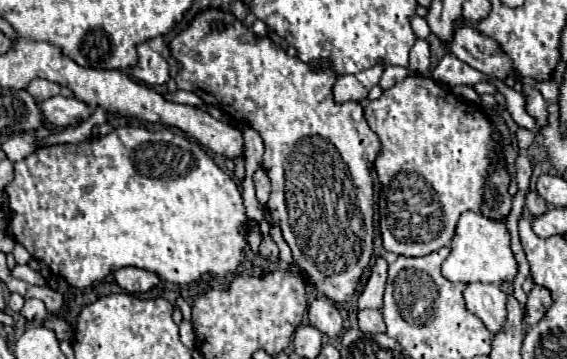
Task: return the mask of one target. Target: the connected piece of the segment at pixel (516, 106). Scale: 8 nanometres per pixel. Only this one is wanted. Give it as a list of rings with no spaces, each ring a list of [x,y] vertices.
[[[494,80],[494,86],[498,88],[498,92],[502,92],[502,94],[504,94],[506,102],[510,104],[506,110],[512,114],[514,122],[516,122],[518,126],[530,128],[534,134],[538,134],[538,132],[540,132],[540,128],[536,126],[534,118],[530,118],[530,114],[526,114],[526,110],[524,110],[524,98],[522,98],[522,94],[520,94],[520,92],[514,92],[514,90],[512,90],[510,86],[506,86],[502,80]]]

